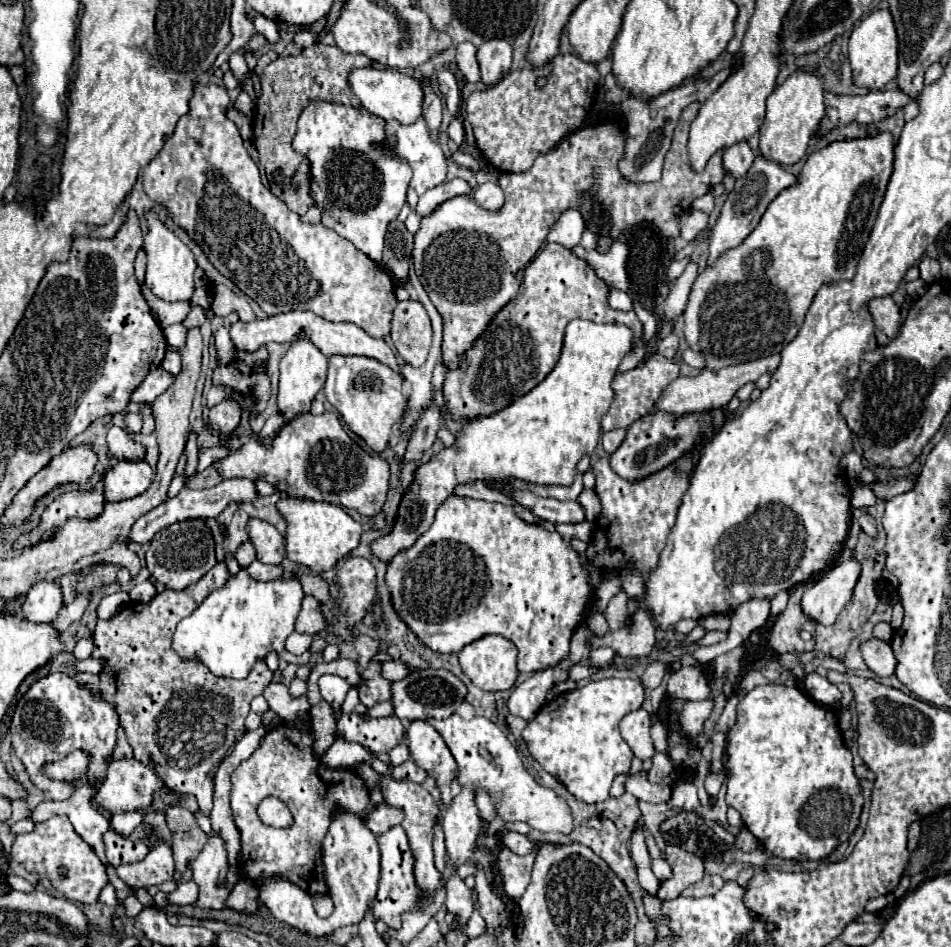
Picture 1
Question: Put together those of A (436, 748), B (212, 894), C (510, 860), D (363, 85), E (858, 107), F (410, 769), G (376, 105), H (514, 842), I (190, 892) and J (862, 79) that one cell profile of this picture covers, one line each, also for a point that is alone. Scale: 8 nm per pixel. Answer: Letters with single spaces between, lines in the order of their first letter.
A
B
C
D G
E
F
H
I
J

